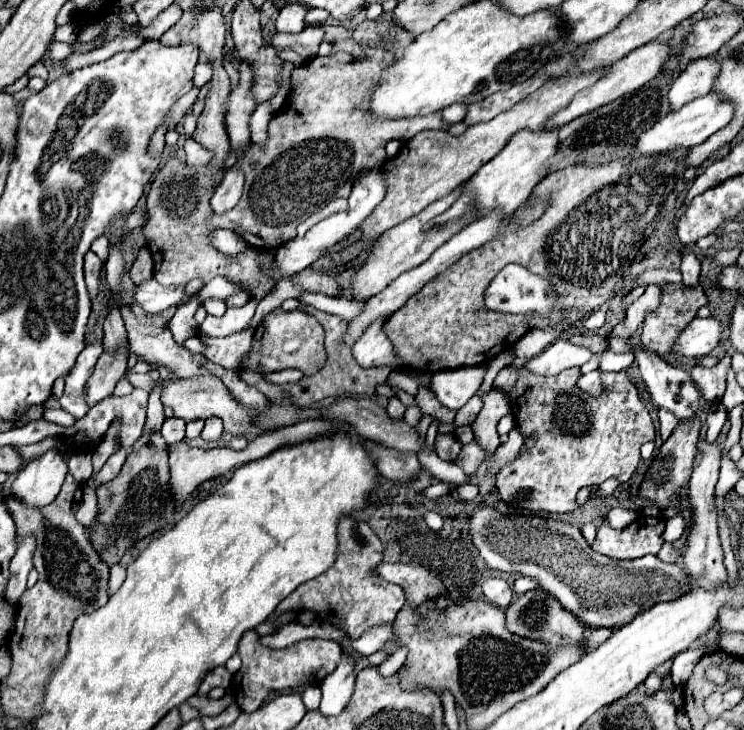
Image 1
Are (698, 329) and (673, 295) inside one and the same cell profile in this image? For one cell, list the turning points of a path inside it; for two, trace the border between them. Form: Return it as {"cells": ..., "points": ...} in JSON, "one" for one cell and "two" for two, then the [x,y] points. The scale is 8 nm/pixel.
{"cells":"two","points":[[672,357],[672,345],[676,342],[678,335],[680,335],[680,333],[690,324],[690,321],[692,321],[692,319],[695,319],[696,317]]}

